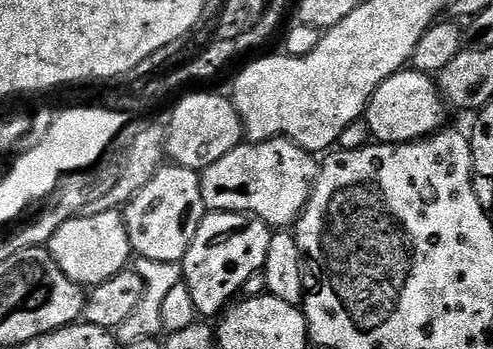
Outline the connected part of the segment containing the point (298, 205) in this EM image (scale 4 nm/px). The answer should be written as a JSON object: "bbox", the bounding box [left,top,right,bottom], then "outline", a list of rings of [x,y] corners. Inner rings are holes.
{"bbox":[200,138,320,228],"outline":[[[271,138],[268,142],[248,141],[233,152],[221,156],[217,164],[209,164],[200,173],[201,196],[208,211],[228,214],[254,214],[256,218],[272,228],[287,228],[299,221],[300,214],[307,206],[311,190],[315,186],[315,177],[319,175],[320,163],[315,162],[316,155],[303,150],[296,142],[285,138]]]}

